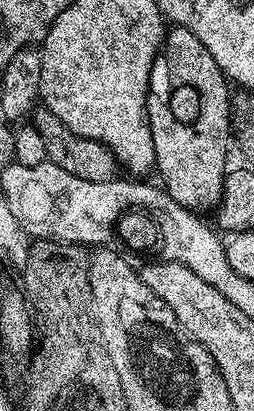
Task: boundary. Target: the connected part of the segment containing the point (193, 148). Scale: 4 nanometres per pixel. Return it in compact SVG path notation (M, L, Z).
M173 26L161 43L161 51L153 61L149 77L147 116L151 140L155 140L156 173L161 173L160 185L179 204L190 210L200 211L200 206L216 207L221 201L229 162L229 89L225 74L215 64L215 56L203 48L203 40L182 26Z

